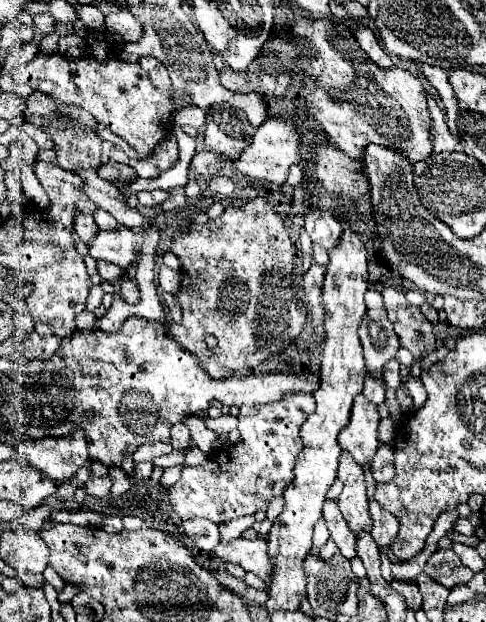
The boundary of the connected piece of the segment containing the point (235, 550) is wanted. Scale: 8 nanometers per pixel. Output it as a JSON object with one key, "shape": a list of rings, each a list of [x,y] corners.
{"shape":[[[239,537],[227,543],[219,543],[211,553],[225,563],[241,565],[245,571],[251,571],[261,579],[269,581],[271,563],[267,555],[267,541]]]}

